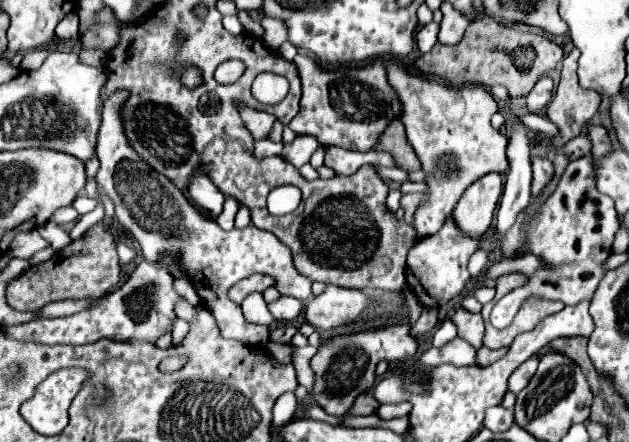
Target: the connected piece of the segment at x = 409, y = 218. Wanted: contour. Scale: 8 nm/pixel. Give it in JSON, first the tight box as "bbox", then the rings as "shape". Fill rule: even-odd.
{"bbox":[400,193,426,223],"shape":[[[414,193],[414,195],[404,195],[402,197],[402,201],[400,201],[400,205],[406,209],[406,217],[404,217],[404,221],[406,223],[414,223],[414,213],[416,213],[416,207],[420,207],[420,203],[424,201],[426,197],[422,195],[422,193]]]}

